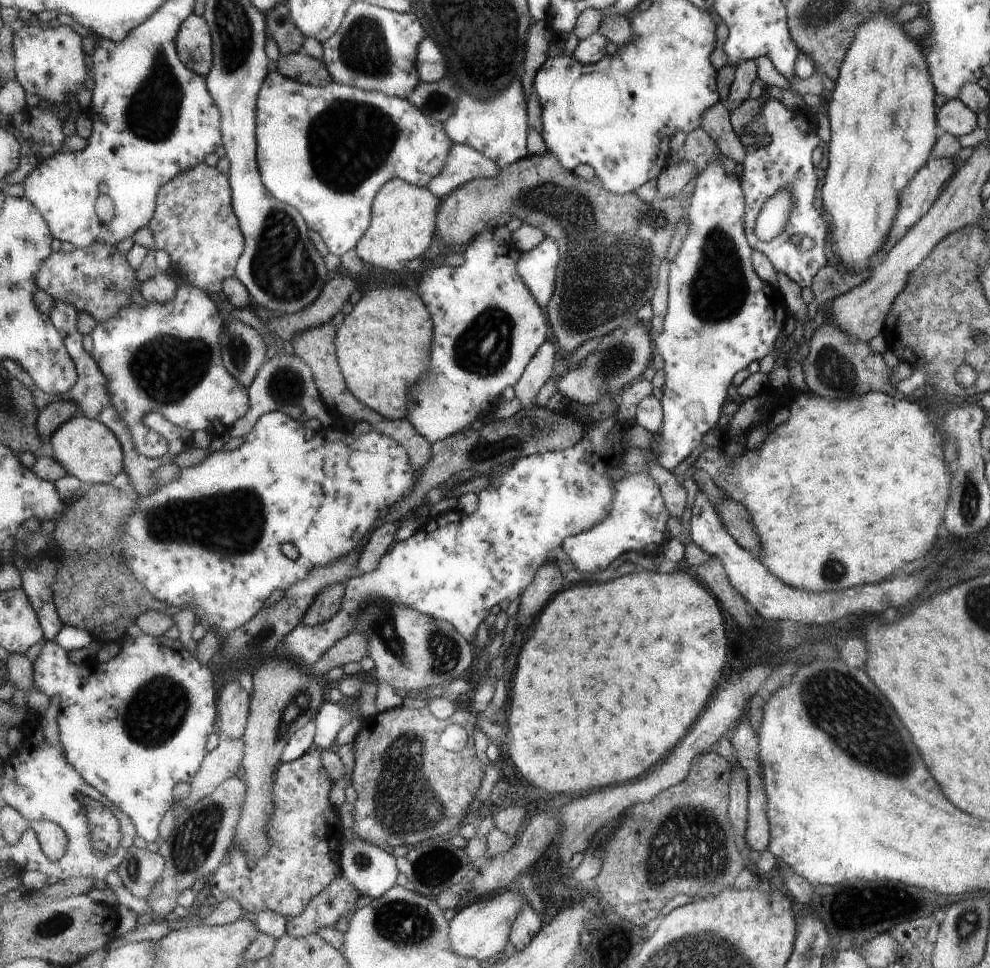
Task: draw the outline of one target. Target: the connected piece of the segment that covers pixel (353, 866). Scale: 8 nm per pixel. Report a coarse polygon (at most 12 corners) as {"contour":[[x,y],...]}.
{"contour":[[367,840],[341,846],[340,874],[361,896],[397,884],[397,859]]}

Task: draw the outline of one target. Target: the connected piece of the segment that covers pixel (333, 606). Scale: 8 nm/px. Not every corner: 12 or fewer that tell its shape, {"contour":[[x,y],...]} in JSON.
{"contour":[[346,585],[326,586],[302,620],[305,626],[328,621],[342,609]]}

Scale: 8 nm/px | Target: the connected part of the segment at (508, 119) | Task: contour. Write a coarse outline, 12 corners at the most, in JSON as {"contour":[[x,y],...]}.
{"contour":[[522,80],[489,98],[463,92],[444,122],[454,144],[501,168],[527,154]]}

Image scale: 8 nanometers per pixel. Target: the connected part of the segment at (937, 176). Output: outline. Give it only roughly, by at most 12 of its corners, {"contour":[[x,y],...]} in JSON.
{"contour":[[929,159],[898,198],[885,254],[929,210],[953,174]]}

